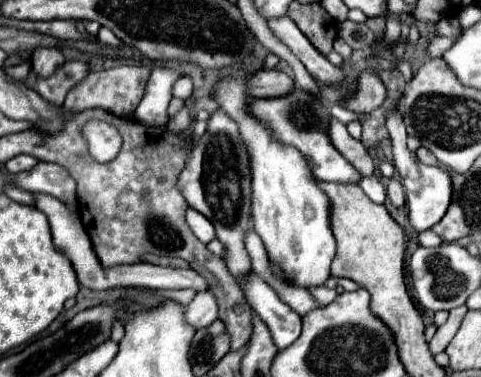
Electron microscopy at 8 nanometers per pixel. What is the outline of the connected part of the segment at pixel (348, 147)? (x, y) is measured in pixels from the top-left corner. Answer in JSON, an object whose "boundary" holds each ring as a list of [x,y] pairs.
{"boundary":[[[331,119],[329,121],[329,139],[333,143],[333,147],[361,173],[361,175],[373,175],[375,173],[375,165],[373,159],[369,155],[369,151],[363,147],[363,143],[359,139],[353,139],[347,133],[347,127],[337,121]]]}

